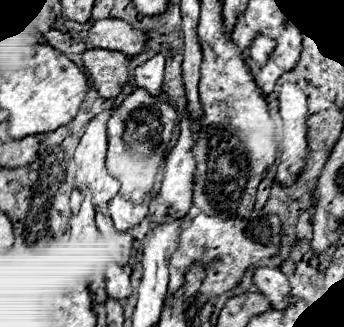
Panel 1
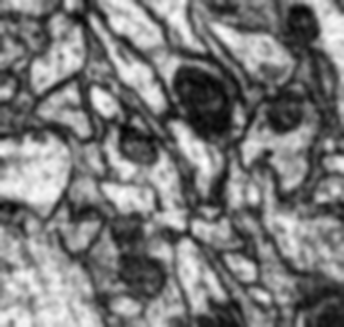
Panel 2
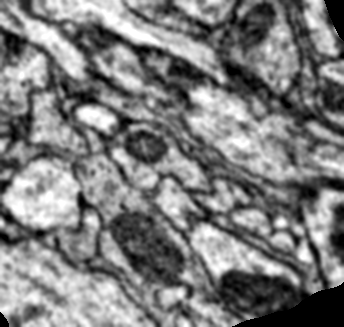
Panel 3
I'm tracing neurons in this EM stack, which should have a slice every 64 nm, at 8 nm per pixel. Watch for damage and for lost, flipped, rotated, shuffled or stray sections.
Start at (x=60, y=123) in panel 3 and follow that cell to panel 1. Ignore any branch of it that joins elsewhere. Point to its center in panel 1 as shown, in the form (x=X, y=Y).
(x=109, y=71)

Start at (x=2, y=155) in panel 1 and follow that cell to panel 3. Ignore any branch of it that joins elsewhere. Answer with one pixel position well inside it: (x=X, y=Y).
(x=82, y=246)

